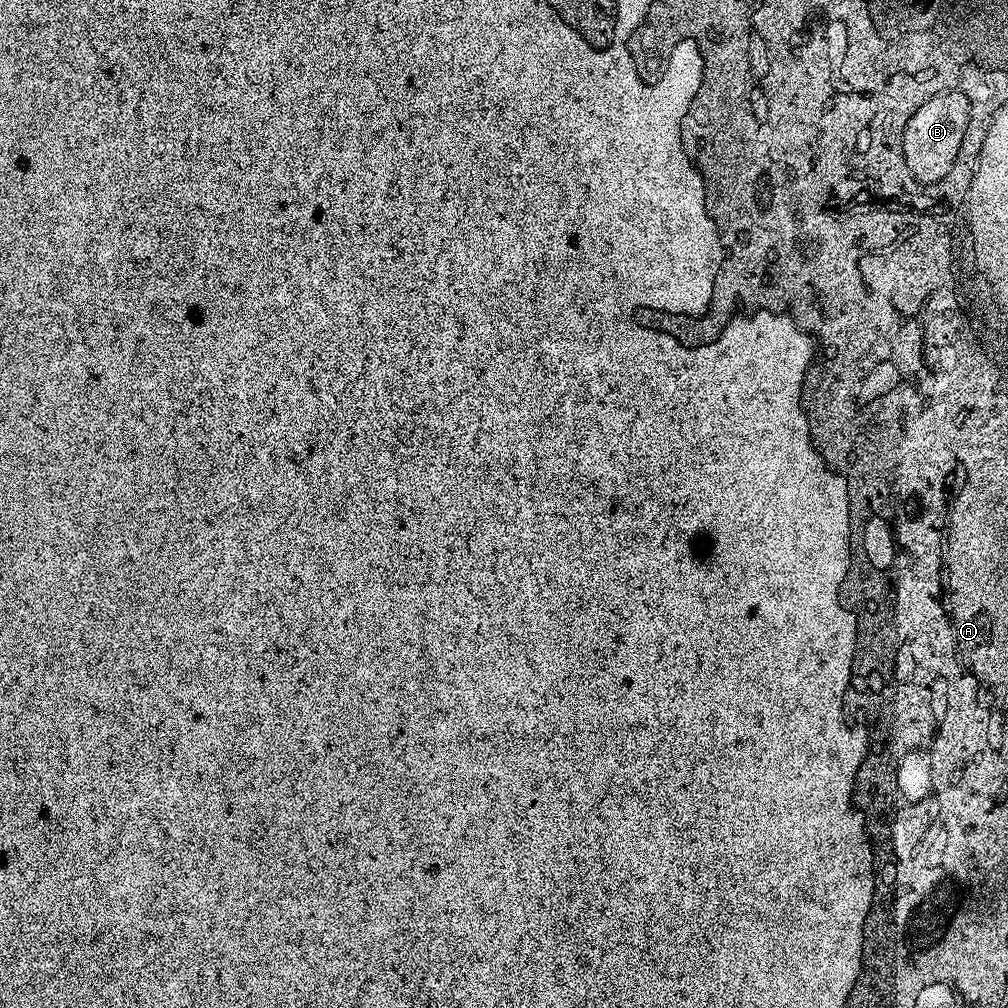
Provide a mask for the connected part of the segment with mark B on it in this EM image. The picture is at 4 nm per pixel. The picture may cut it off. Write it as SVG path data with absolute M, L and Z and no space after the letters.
M959 90L949 91L948 94L948 100L933 98L922 102L922 106L918 106L918 110L910 118L910 122L906 122L902 154L907 160L910 174L914 174L920 186L936 186L941 183L945 171L954 166L958 150L962 150L962 142L966 138L970 118L966 94Z

